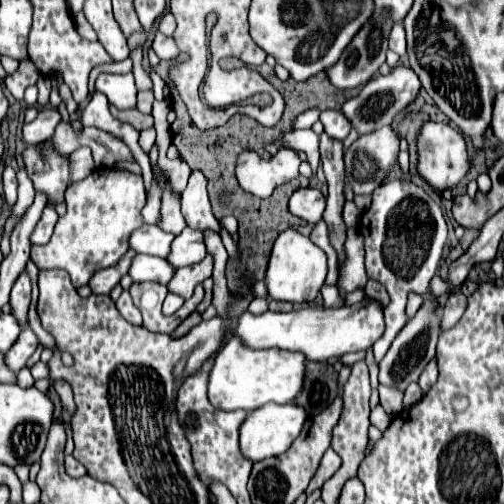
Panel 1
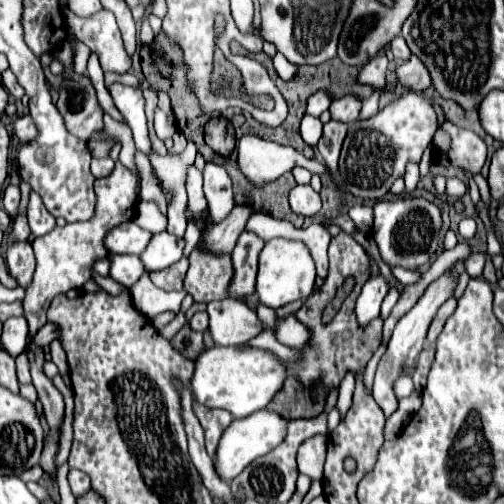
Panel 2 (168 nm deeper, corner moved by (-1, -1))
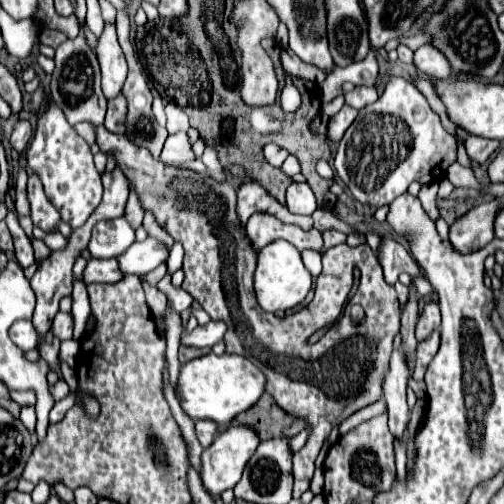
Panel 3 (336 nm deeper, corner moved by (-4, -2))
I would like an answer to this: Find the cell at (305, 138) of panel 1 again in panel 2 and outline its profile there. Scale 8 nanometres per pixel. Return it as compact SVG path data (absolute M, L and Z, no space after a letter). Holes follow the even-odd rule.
M304 116L302 126L300 126L300 134L302 134L302 140L308 146L316 146L318 140L320 140L320 136L322 136L322 122L318 118Z

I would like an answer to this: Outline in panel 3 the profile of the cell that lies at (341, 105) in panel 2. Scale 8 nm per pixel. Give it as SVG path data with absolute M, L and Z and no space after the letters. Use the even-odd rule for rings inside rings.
M361 85L361 87L355 87L353 91L345 93L347 105L351 105L351 107L355 107L355 109L363 109L365 105L373 103L375 99L379 99L375 87L365 87L365 85Z

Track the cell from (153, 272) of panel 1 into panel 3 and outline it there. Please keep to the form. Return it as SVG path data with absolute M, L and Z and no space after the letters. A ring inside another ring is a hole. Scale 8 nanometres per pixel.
M89 259L87 267L83 271L83 283L115 283L123 277L123 273L119 271L119 265L115 259L107 259L107 261L99 261L99 259Z

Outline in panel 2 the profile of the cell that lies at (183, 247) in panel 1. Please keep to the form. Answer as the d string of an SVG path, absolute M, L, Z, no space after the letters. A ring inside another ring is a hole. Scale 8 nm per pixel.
M160 232L152 236L148 248L140 254L140 258L148 268L148 272L164 270L184 256L184 246L186 246L184 238L178 238L168 232Z

